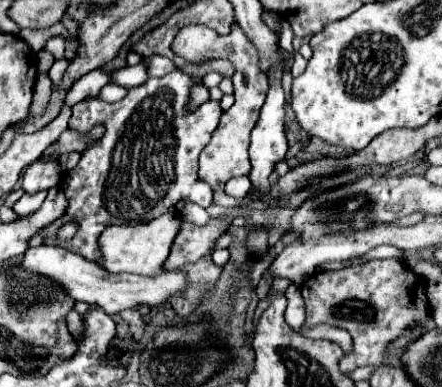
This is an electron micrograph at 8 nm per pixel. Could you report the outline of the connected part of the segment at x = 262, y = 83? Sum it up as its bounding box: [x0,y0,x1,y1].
[173,23,269,189]

